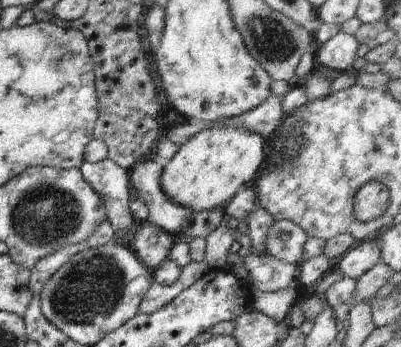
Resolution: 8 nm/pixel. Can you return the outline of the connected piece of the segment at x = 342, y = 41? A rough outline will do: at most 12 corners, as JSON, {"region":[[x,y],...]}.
{"region":[[340,31],[320,47],[316,61],[352,71],[359,45]]}

